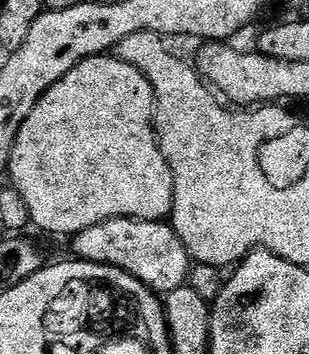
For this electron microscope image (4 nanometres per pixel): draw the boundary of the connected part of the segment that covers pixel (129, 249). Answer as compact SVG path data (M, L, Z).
M107 220L71 237L71 255L77 260L114 266L134 274L151 292L167 294L189 283L194 261L171 223L164 220Z

